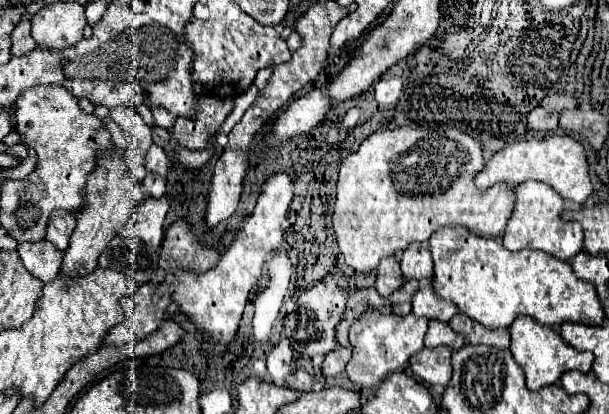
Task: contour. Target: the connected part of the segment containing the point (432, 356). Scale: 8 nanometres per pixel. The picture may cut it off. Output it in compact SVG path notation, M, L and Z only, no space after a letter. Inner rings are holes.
M433 347L433 349L423 349L415 353L409 359L409 365L413 369L413 375L421 379L423 383L435 387L447 387L453 375L451 367L451 355L453 351L449 347Z

